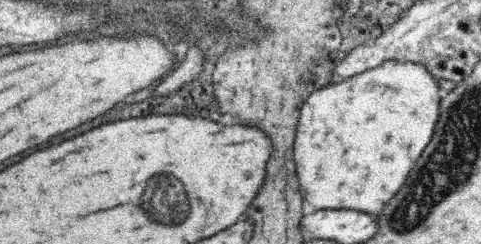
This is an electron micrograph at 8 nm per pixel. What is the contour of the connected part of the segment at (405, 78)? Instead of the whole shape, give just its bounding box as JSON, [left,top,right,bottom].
[294,61,442,216]

